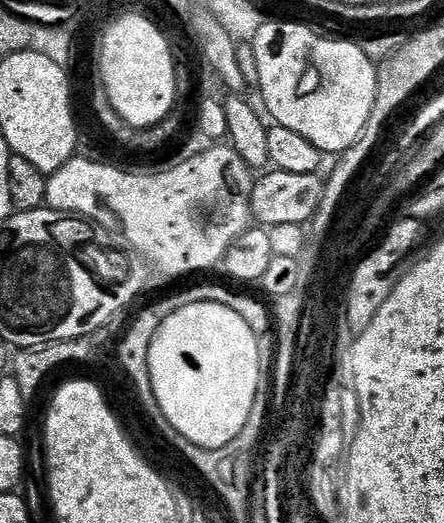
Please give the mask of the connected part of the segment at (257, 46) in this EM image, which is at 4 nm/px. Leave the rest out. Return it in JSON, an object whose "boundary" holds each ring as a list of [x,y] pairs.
{"boundary":[[[262,22],[252,41],[255,65],[259,65],[260,102],[269,110],[268,118],[276,126],[286,127],[307,137],[322,153],[346,151],[357,140],[359,133],[375,109],[378,64],[370,59],[360,42],[348,43],[345,39],[324,39],[301,23]]]}

